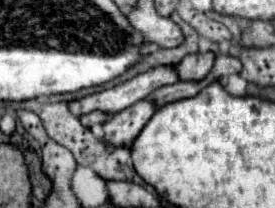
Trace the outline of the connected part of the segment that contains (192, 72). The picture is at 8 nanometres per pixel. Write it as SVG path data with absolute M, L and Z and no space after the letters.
M205 52L205 54L189 54L185 56L179 64L177 64L177 74L179 80L203 80L209 70L215 64L215 54L213 52Z

